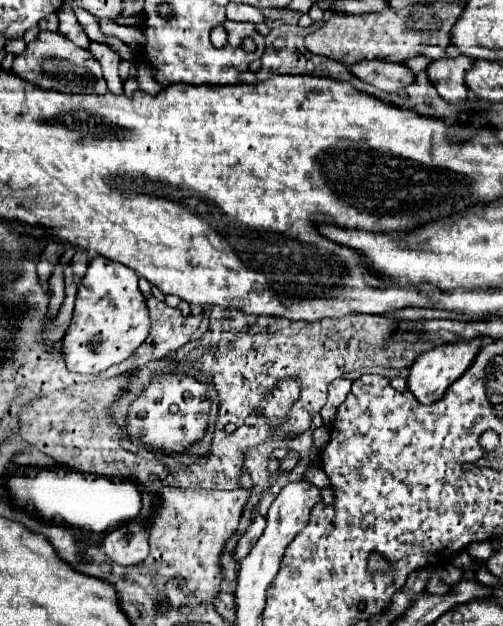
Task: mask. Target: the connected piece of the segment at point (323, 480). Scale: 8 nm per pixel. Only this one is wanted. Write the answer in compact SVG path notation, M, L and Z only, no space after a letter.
M307 468L305 478L311 478L311 482L315 482L315 486L319 486L319 488L331 488L331 480L327 480L327 474L319 468L315 468L315 470Z

